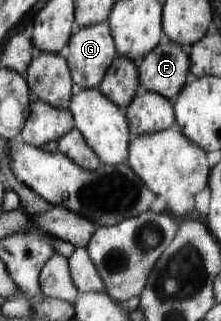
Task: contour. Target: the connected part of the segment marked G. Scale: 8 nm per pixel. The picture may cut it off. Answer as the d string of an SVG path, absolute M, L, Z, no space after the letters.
M109 23L75 28L65 47L64 58L77 90L99 89L117 56Z

